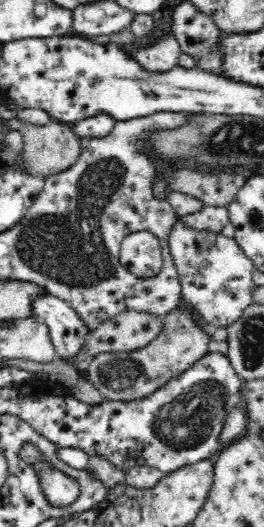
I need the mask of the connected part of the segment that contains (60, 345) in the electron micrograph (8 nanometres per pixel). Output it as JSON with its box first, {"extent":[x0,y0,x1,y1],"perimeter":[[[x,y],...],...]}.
{"extent":[32,289,93,359],"perimeter":[[[45,289],[32,299],[32,310],[33,315],[49,327],[52,343],[61,359],[76,354],[86,339],[93,335],[93,330],[85,326],[67,302],[49,294]]]}

